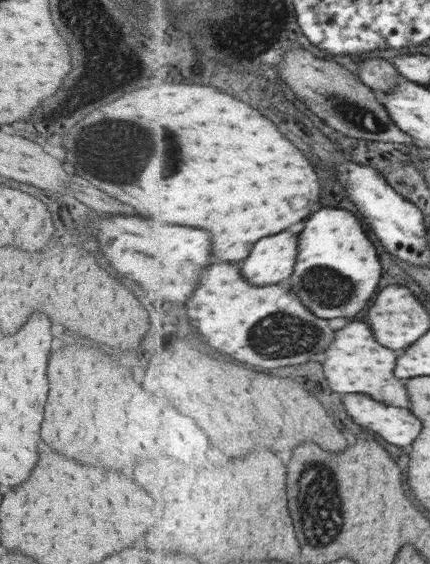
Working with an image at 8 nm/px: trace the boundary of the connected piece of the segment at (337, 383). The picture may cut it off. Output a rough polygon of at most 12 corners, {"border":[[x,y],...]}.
{"border":[[369,323],[341,329],[321,362],[331,389],[411,403],[397,353]]}

